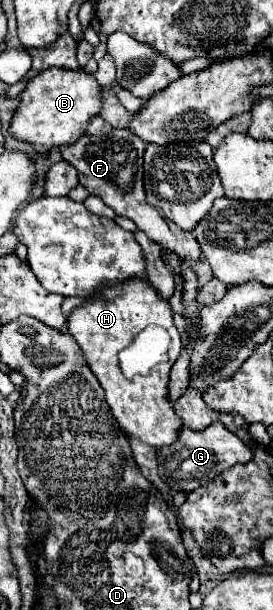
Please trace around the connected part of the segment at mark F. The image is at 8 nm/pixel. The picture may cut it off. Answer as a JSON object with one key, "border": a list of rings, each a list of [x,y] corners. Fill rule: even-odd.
{"border":[[[113,129],[111,131],[111,145],[107,137],[91,137],[83,135],[77,143],[61,147],[61,155],[79,171],[79,183],[89,189],[91,195],[103,199],[105,205],[115,209],[117,215],[125,215],[135,221],[135,225],[147,233],[147,237],[159,243],[163,249],[177,253],[181,259],[197,261],[201,257],[201,249],[197,239],[191,233],[173,233],[161,213],[145,201],[143,191],[143,153],[145,141],[133,135],[129,129]],[[183,235],[183,239],[179,239]]]}

